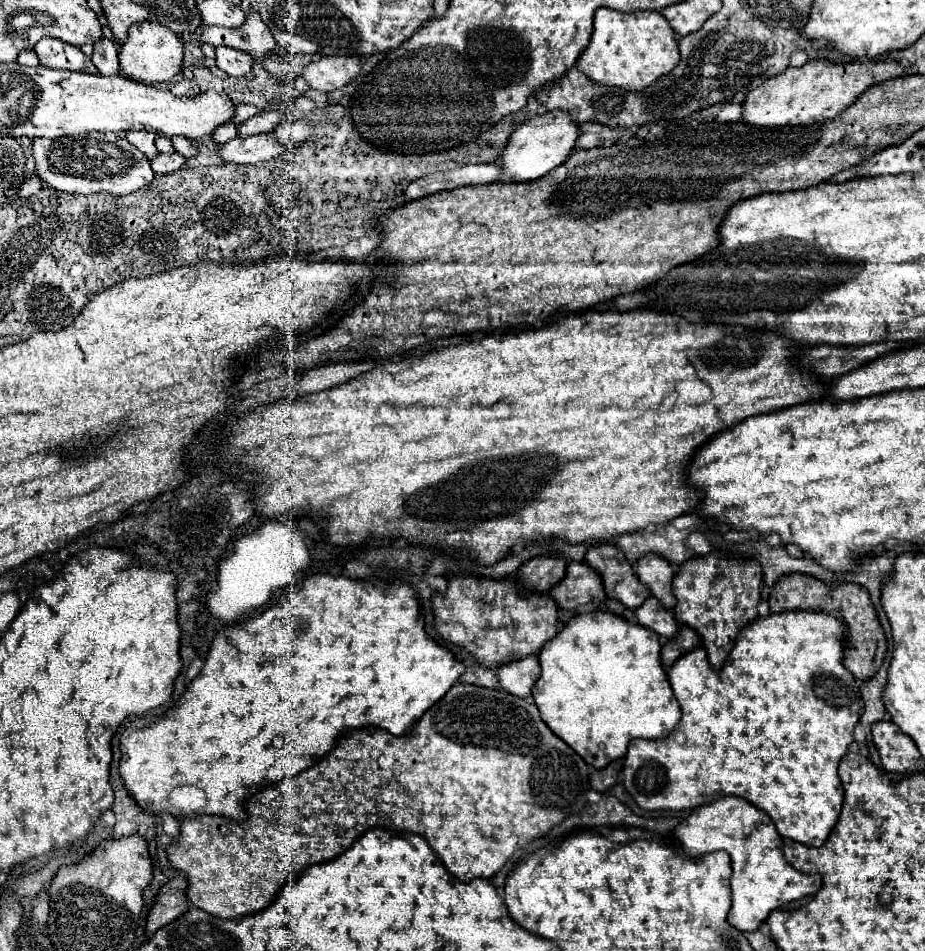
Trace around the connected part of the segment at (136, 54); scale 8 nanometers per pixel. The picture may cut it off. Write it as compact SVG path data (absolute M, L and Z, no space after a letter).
M140 21L128 29L128 41L118 49L120 71L138 83L160 83L170 81L182 69L184 41L158 21Z

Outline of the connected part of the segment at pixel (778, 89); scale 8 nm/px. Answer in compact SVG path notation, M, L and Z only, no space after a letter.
M810 61L802 67L788 67L784 73L770 77L764 85L754 87L742 103L742 123L750 127L786 127L786 125L814 125L834 119L850 103L854 103L866 89L906 73L896 61L854 61L830 63Z

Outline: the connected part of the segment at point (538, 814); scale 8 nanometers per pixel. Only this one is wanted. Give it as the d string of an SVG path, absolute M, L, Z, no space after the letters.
M456 683L438 703L434 703L424 715L422 719L406 733L406 735L392 735L386 729L374 729L374 727L366 727L366 729L356 729L350 731L342 737L340 747L336 747L332 753L328 753L322 761L318 761L314 767L298 773L298 777L292 779L284 779L260 793L256 793L254 797L246 799L246 811L248 811L248 819L244 823L234 823L230 819L220 819L220 817L186 817L180 821L182 833L180 839L168 849L168 859L170 863L184 871L188 875L188 899L204 909L206 913L214 915L214 917L222 917L222 919L236 919L236 917L244 917L250 913L258 913L262 909L266 909L268 905L274 903L274 899L278 897L278 893L294 879L294 875L300 875L302 871L306 871L310 865L316 863L324 863L330 861L338 855L342 855L346 849L352 847L352 843L356 843L366 831L370 829L388 829L388 831L410 831L416 835L422 835L430 847L438 853L438 857L444 861L446 869L456 875L460 881L472 881L472 879L490 879L492 875L496 875L504 863L524 845L544 837L552 827L560 825L566 817L580 813L580 809L584 809L586 801L586 793L590 791L590 767L586 765L586 761L574 751L570 749L570 745L566 745L558 735L554 735L548 725L540 719L540 711L534 705L532 699L518 699L514 695L510 695L504 689L484 689L484 687L476 687L476 685L464 685L464 683Z

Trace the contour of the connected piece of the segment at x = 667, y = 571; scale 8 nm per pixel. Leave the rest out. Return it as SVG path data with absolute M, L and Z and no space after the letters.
M656 553L644 555L636 565L636 575L666 609L674 609L676 605L676 597L672 595L674 569L664 557Z

